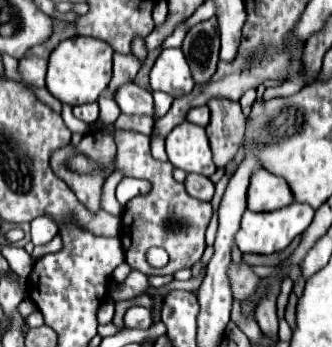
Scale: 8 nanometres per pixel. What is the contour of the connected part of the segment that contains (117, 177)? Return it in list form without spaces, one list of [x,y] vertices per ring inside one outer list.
[[[117,169],[117,171],[113,171],[113,173],[107,177],[107,181],[105,181],[105,189],[103,189],[103,209],[105,209],[107,213],[111,213],[111,215],[119,215],[119,211],[121,211],[121,205],[119,205],[117,199],[115,199],[115,187],[117,187],[117,183],[119,183],[123,177],[125,177],[125,173],[123,173],[121,169]]]

